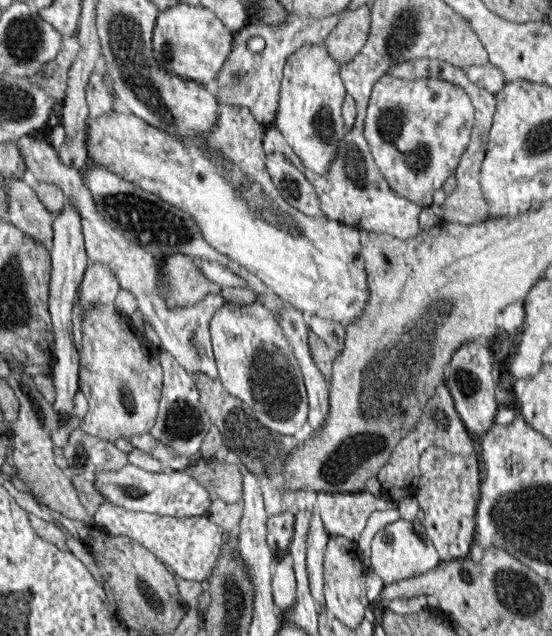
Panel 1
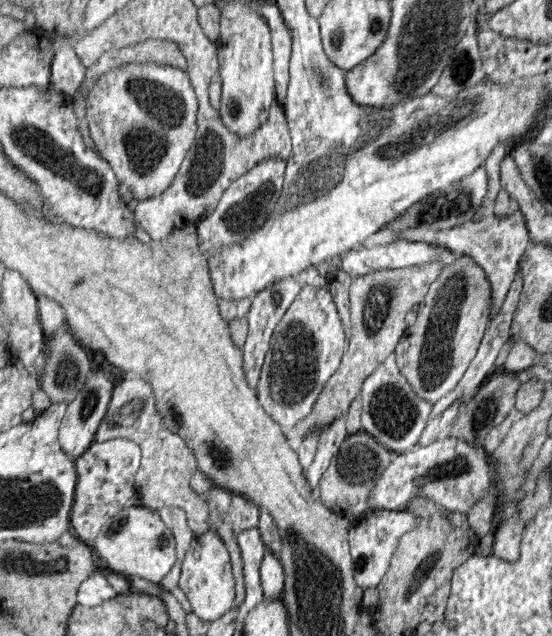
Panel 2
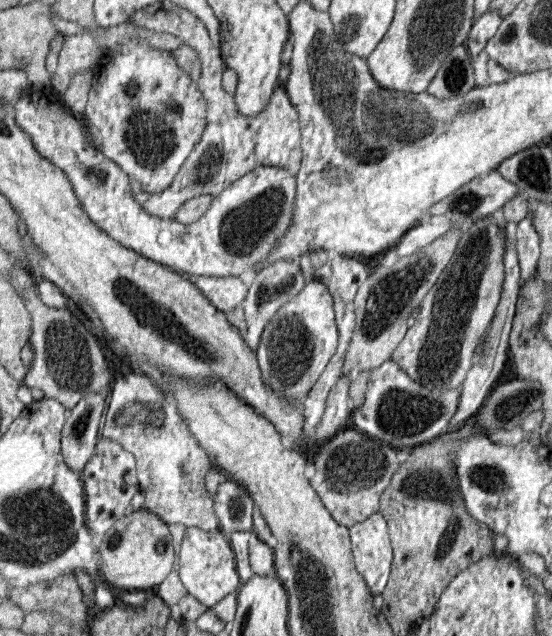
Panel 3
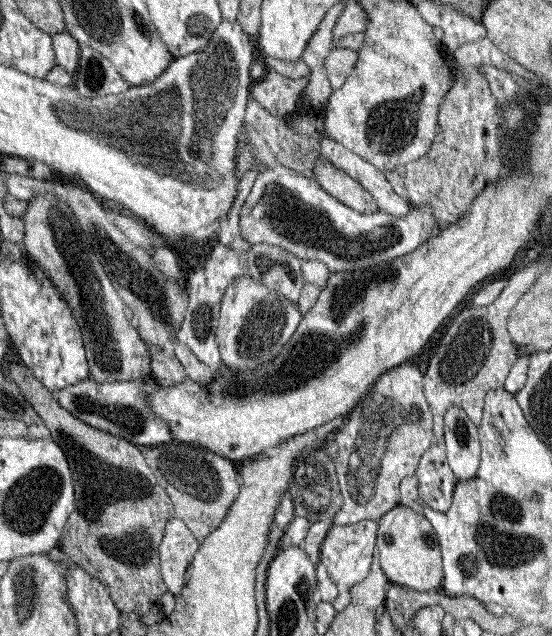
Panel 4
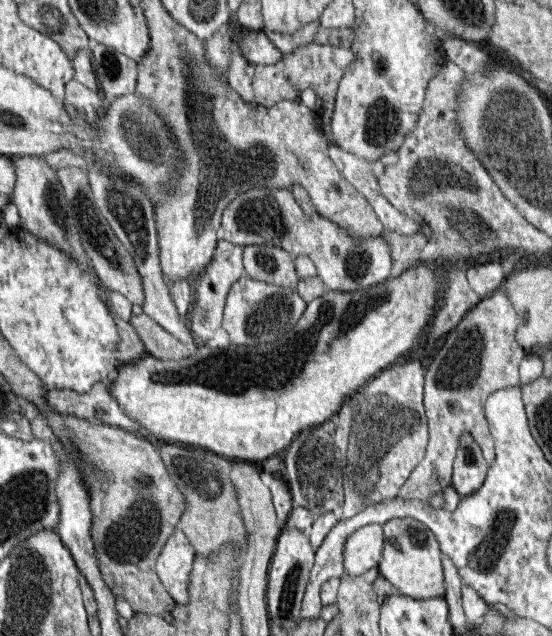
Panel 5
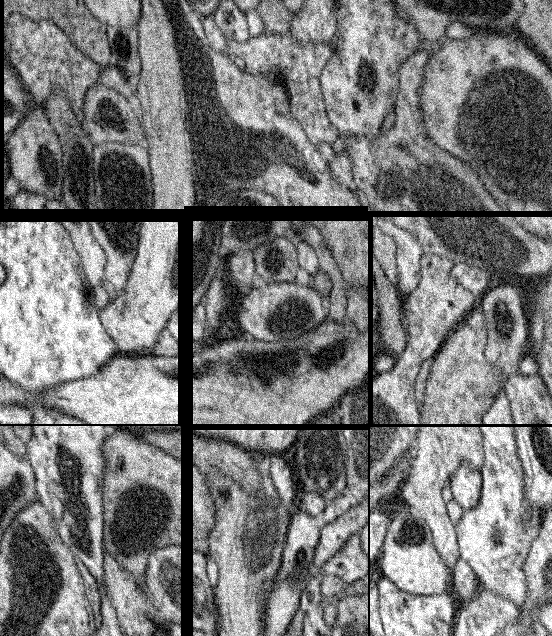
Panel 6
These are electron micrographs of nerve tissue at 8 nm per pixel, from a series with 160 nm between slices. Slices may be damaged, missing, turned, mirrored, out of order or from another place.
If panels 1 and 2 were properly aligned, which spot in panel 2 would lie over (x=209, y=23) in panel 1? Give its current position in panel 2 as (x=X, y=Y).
(x=336, y=18)

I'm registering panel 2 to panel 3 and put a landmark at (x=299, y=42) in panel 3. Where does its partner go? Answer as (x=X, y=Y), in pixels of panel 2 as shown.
(x=291, y=42)

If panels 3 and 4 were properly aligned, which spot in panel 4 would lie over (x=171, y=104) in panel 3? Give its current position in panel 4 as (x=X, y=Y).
(x=378, y=102)

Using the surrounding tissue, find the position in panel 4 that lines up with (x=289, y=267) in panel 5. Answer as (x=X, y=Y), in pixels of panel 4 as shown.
(x=291, y=257)

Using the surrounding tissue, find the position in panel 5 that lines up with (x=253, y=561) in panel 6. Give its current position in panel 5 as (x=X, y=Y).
(x=244, y=551)

